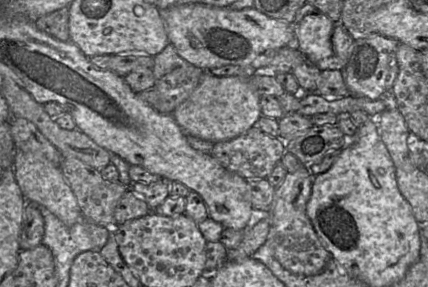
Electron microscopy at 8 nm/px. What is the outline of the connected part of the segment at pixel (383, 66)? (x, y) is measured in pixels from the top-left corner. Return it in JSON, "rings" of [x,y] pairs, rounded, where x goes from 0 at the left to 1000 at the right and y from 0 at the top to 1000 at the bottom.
{"rings":[[[888,118],[827,139],[820,192],[799,244],[818,328],[881,348],[914,317],[932,247],[925,202],[930,153],[928,139]]]}

